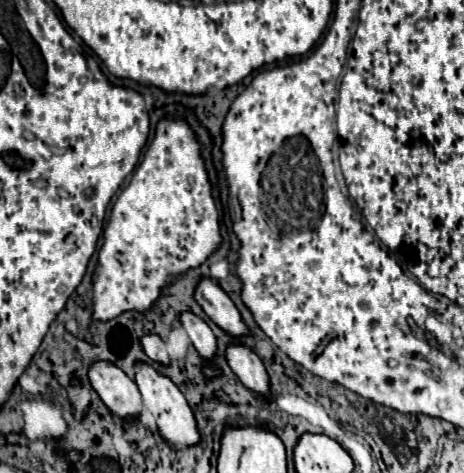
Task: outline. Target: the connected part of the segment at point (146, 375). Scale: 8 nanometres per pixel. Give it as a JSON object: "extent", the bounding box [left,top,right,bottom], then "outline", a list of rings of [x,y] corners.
{"extent":[136,363,200,447],"outline":[[[142,363],[140,371],[136,373],[136,385],[138,385],[140,393],[142,393],[146,409],[156,417],[156,425],[158,425],[160,437],[168,445],[174,445],[174,447],[192,447],[192,445],[200,443],[200,431],[198,431],[198,425],[196,425],[196,417],[194,417],[190,405],[186,403],[184,395],[180,393],[180,389],[170,379],[166,379],[164,375],[160,375],[150,365]]]}

